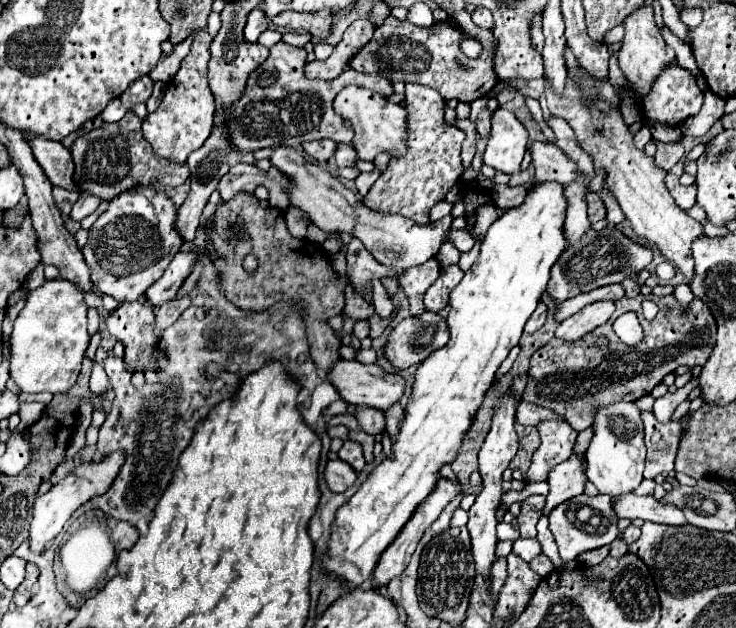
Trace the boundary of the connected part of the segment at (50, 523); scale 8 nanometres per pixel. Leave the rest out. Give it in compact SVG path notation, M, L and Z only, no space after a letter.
M113 453L111 457L105 457L99 463L85 463L81 467L77 467L71 475L61 479L57 485L53 485L45 495L41 495L35 501L33 521L31 521L31 529L29 529L29 547L31 547L31 551L43 551L45 543L53 541L59 535L59 531L63 529L63 525L67 523L67 519L73 515L73 511L77 507L81 507L91 497L105 493L109 489L109 485L113 483L115 475L119 473L121 465L123 465L123 453Z

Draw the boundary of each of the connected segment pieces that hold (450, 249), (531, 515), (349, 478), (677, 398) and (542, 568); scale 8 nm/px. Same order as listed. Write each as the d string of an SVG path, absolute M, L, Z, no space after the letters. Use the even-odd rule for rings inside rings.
M449 240L443 243L439 252L436 255L442 268L448 267L449 265L457 264L461 253Z
M531 495L521 503L521 515L517 518L521 537L535 537L535 525L543 515L543 505L545 505L543 495Z
M335 459L335 461L329 461L327 467L325 467L325 479L327 479L327 485L331 491L335 493L343 493L347 487L351 487L357 479L357 473L343 461Z
M691 377L691 379L689 379L681 389L677 389L675 393L665 393L663 397L655 399L653 413L655 413L657 421L661 421L661 423L669 421L669 419L671 419L671 415L673 415L673 411L677 409L677 405L679 405L683 399L687 399L687 395L691 393L691 389L695 389L697 385L699 385L697 377Z
M541 553L539 557L533 559L533 571L537 571L537 573L543 577L543 575L547 575L547 573L553 571L553 563L549 561L547 555Z

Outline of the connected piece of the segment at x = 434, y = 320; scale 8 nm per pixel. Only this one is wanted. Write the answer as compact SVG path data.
M425 311L417 317L403 319L389 335L385 345L387 359L407 369L413 363L421 363L435 349L441 349L449 341L447 321L439 313Z

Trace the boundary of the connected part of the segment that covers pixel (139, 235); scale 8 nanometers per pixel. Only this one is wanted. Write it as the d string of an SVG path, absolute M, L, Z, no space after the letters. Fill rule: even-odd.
M125 191L119 197L113 197L109 201L109 209L89 229L89 241L81 249L85 263L91 269L91 281L95 283L99 293L107 293L107 295L115 297L117 301L139 299L149 289L149 285L163 275L163 271L171 263L173 255L183 245L179 233L173 229L173 221L175 221L175 207L173 207L173 201L167 199L167 195L163 191L157 191L157 205L151 203L143 193Z

